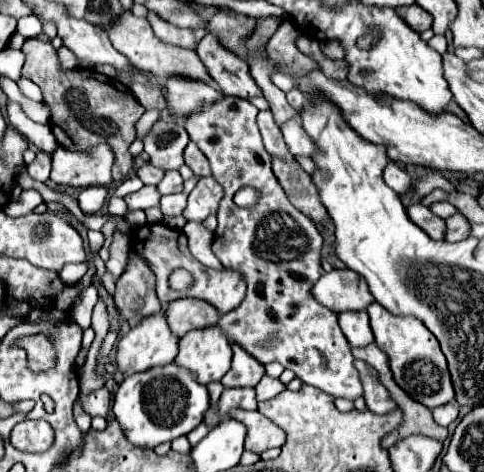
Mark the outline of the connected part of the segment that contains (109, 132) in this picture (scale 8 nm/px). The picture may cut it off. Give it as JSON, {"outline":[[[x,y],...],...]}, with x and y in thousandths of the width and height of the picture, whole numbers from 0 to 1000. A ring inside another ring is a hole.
{"outline":[[[58,81],[45,110],[54,119],[45,161],[83,182],[91,220],[103,229],[103,263],[112,263],[107,280],[120,305],[140,318],[186,318],[186,309],[198,309],[202,301],[227,305],[240,331],[231,373],[240,386],[256,381],[277,356],[277,335],[264,314],[281,297],[281,258],[298,242],[298,229],[277,208],[273,191],[240,165],[223,165],[186,144],[169,144],[169,153],[161,144],[132,153],[120,140],[120,119],[107,93],[83,81]]]}

